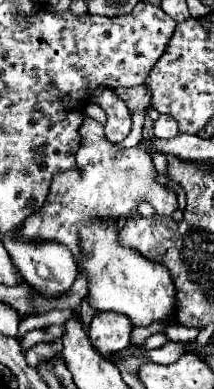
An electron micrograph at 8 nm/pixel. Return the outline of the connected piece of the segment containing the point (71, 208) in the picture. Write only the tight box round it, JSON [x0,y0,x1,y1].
[17,116,177,258]

